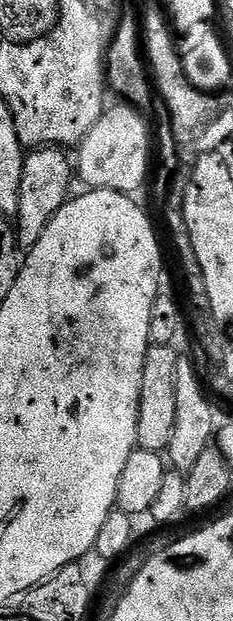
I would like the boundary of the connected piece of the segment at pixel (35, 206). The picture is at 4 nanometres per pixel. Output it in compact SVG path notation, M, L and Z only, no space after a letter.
M48 146L28 151L23 158L21 174L21 198L17 217L17 244L20 249L29 250L39 241L49 222L63 209L69 199L67 191L73 180L73 164L67 161L68 153L58 146Z

